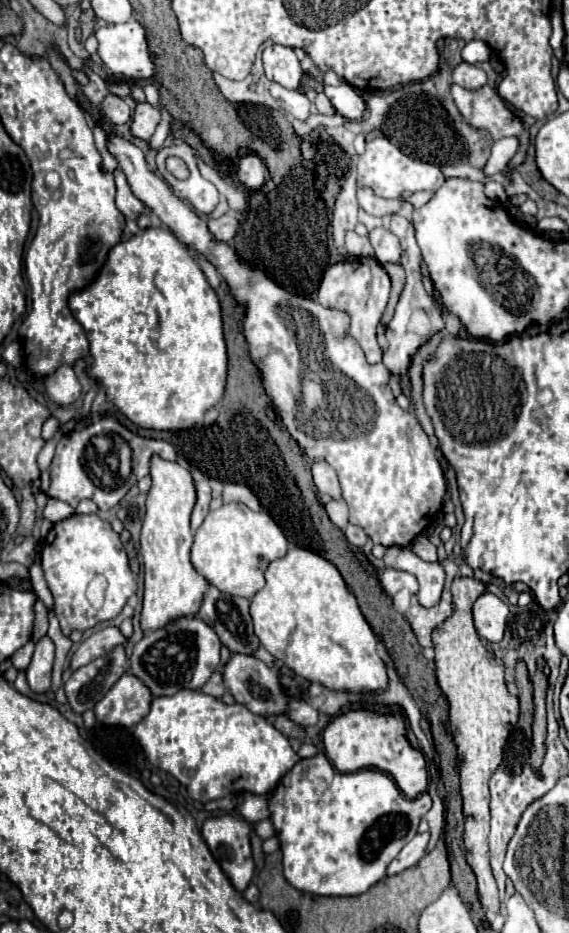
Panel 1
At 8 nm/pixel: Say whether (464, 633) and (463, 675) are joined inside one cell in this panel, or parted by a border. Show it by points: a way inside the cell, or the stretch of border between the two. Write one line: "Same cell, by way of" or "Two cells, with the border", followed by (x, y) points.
Same cell, by way of (464, 655)

